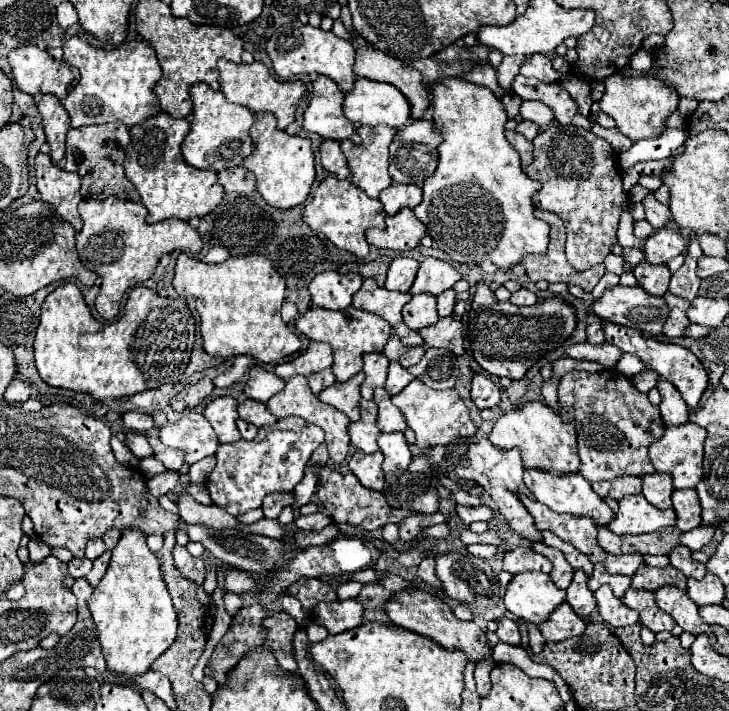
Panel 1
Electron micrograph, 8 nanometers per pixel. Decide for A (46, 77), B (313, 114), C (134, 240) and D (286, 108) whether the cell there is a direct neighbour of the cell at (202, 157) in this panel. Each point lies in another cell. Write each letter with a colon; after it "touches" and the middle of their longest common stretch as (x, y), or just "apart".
A: apart
B: apart
C: apart
D: touches (236, 104)

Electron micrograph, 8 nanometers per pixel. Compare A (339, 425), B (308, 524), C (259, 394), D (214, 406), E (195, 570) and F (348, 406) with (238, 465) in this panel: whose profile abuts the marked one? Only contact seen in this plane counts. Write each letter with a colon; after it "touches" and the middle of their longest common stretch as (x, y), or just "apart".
A: touches (307, 421)
B: apart
C: apart
D: touches (230, 442)
E: apart
F: apart

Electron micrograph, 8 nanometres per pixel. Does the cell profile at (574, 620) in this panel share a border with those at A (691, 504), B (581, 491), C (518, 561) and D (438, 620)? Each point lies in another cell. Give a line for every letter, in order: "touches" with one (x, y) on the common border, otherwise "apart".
A: apart
B: apart
C: apart
D: apart

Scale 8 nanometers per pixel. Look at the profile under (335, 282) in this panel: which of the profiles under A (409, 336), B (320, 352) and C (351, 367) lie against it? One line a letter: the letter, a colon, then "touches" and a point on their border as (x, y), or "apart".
A: touches (356, 291)
B: apart
C: touches (332, 309)

